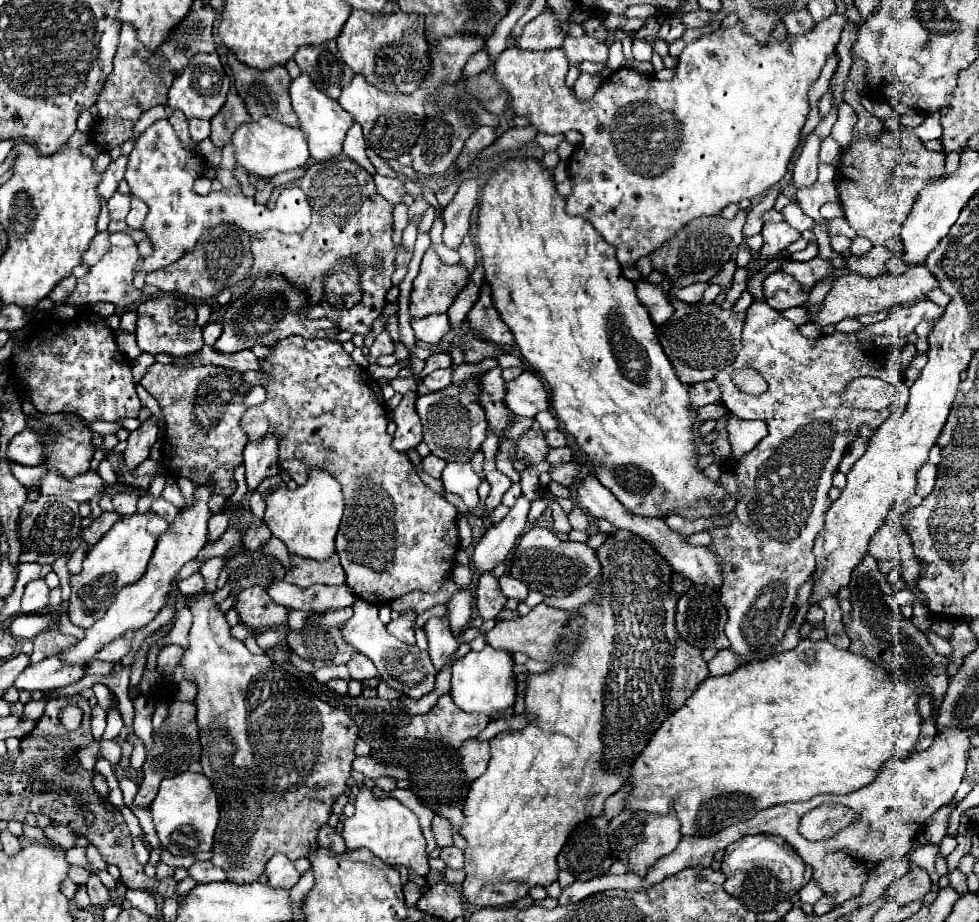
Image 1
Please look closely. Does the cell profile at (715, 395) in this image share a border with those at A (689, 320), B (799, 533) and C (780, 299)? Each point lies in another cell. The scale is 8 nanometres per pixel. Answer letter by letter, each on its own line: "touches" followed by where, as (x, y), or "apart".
A: touches (701, 381)
B: touches (720, 387)
C: apart

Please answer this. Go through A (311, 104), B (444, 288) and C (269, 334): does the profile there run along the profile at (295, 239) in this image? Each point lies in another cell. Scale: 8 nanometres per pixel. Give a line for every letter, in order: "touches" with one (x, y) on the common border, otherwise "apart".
A: touches (329, 159)
B: apart
C: touches (303, 298)

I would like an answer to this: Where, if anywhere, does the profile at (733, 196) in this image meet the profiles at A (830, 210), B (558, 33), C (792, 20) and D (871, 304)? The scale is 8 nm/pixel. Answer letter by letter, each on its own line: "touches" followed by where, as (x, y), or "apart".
A: apart
B: touches (528, 50)
C: touches (803, 33)
D: apart

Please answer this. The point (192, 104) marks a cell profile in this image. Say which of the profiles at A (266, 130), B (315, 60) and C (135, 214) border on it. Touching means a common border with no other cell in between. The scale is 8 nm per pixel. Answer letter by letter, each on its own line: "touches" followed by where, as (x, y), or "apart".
A: apart
B: apart
C: apart

